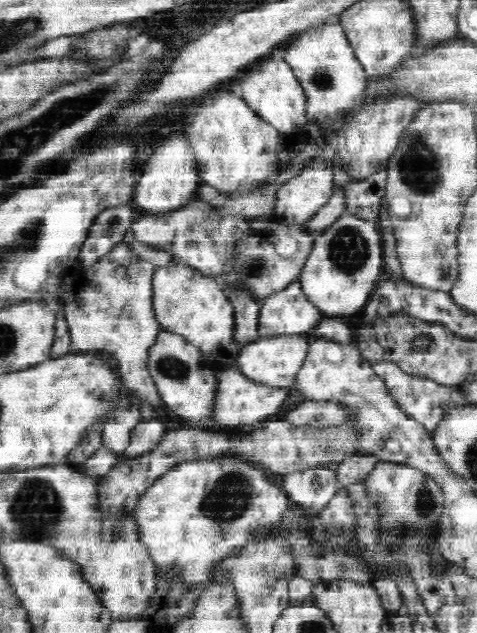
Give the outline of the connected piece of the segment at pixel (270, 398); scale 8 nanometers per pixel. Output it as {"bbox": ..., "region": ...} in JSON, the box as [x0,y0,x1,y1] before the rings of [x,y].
{"bbox":[215,369,291,428],"region":[[[224,369],[219,373],[220,381],[216,396],[217,416],[215,416],[217,426],[237,428],[253,425],[258,421],[274,419],[275,414],[281,410],[291,392],[291,386],[271,386],[255,382],[239,370]]]}

